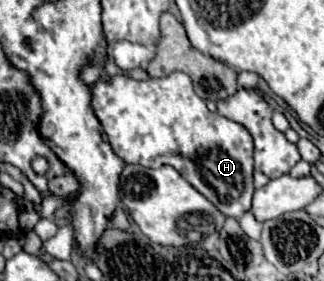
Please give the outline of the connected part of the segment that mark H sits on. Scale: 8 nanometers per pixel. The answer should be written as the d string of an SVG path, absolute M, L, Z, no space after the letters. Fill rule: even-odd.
M172 72L166 78L132 80L128 76L114 76L112 82L92 86L92 104L98 120L108 134L110 146L126 164L140 164L146 168L160 168L164 164L174 166L200 194L204 194L222 214L240 218L250 210L254 186L252 186L252 150L254 142L250 132L216 112L206 108L206 102L194 92L190 76L184 72Z

